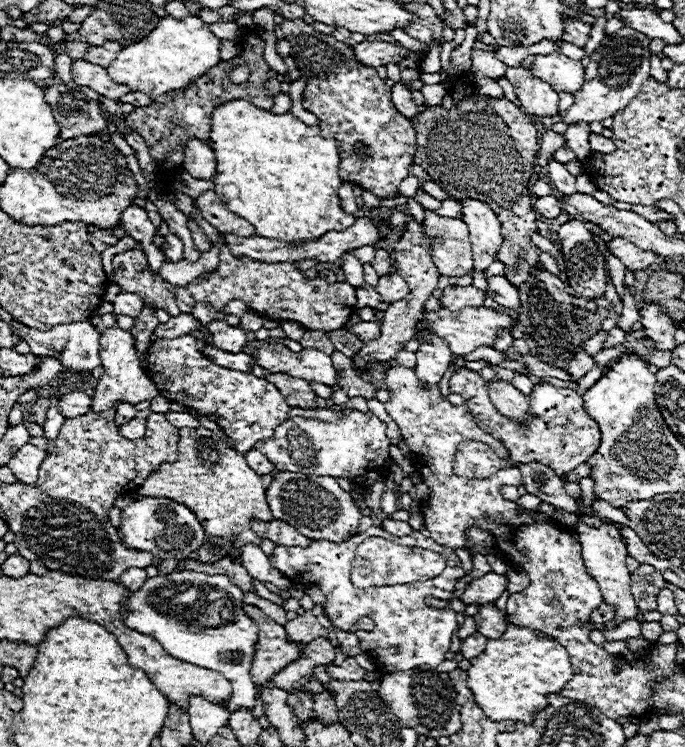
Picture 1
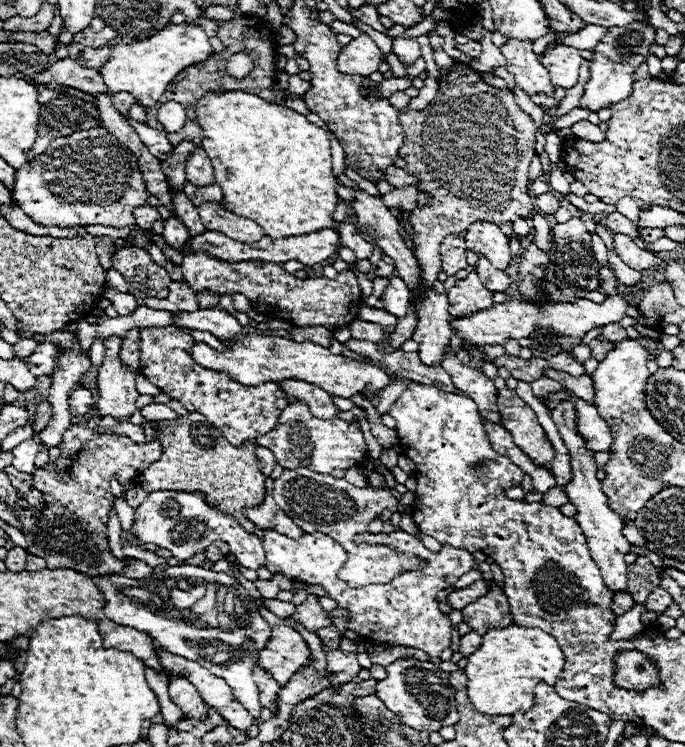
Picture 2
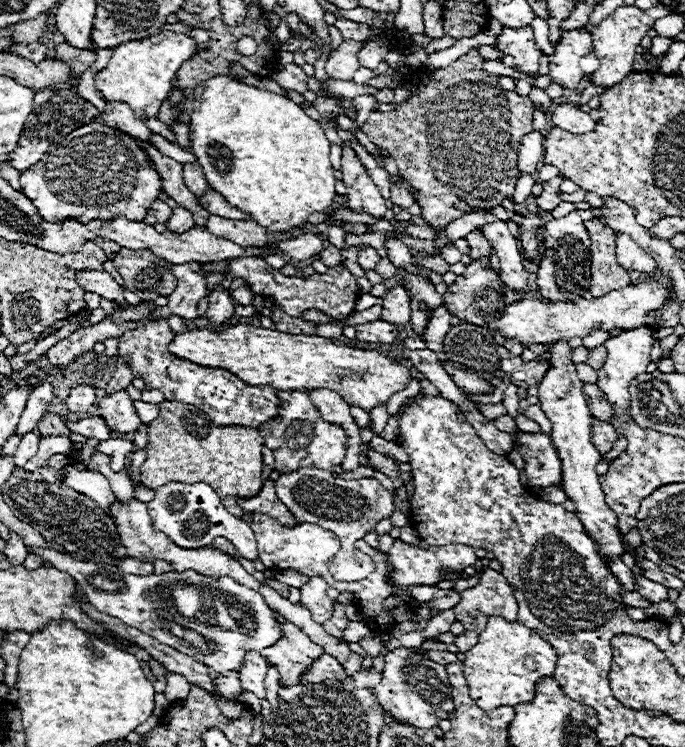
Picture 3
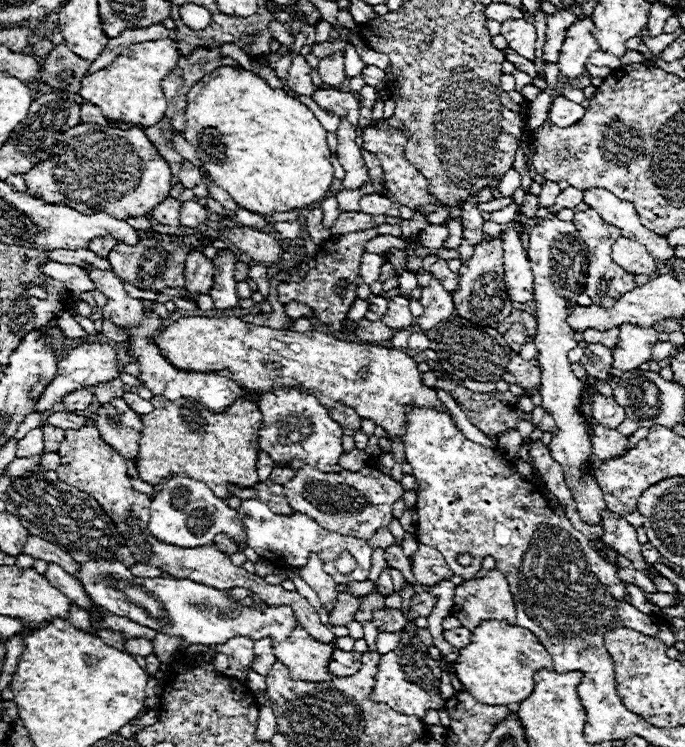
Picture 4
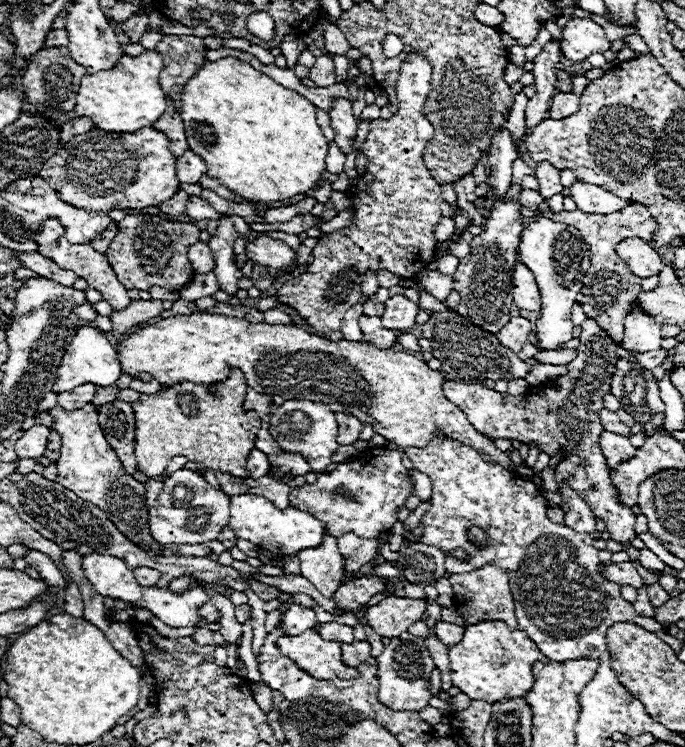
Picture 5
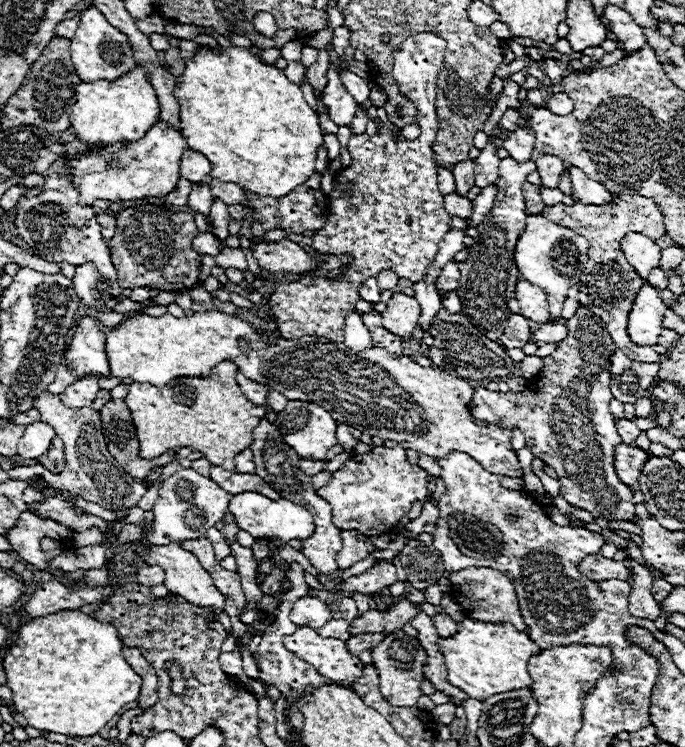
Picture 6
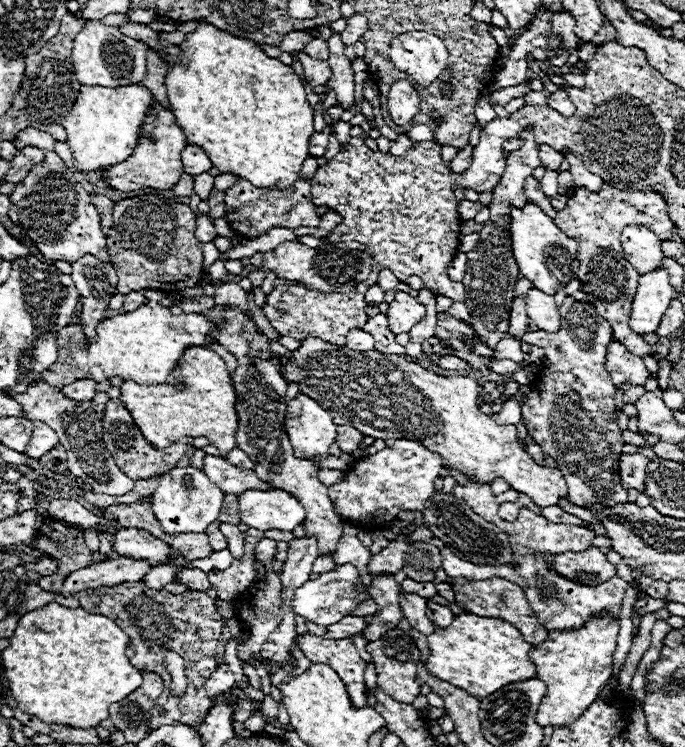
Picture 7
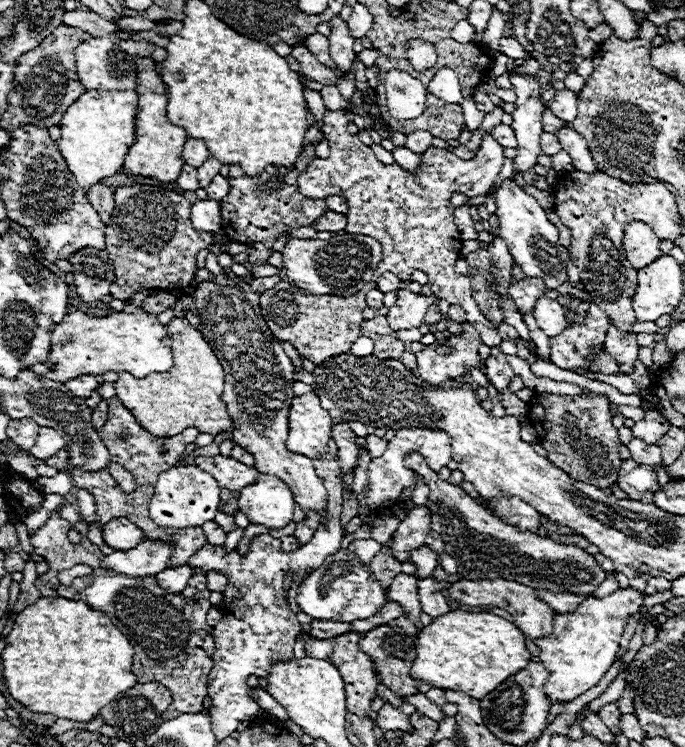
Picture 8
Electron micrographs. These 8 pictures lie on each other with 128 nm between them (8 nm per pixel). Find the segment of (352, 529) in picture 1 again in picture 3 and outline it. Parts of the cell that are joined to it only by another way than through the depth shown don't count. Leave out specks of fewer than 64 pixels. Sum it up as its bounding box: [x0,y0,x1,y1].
[276,468,394,546]

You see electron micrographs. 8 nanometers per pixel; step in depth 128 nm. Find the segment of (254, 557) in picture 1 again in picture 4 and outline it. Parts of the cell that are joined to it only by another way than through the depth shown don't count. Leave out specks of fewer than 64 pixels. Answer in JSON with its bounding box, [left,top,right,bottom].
[148,476,246,546]

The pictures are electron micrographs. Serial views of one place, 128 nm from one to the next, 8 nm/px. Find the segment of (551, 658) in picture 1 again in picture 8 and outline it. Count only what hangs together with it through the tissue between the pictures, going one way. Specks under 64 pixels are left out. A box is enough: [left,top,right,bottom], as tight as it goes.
[410,610,532,700]

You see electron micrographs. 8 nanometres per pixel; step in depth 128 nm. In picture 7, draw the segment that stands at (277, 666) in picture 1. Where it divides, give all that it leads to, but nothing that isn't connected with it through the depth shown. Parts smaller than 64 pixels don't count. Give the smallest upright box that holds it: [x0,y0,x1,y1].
[298,632,366,708]

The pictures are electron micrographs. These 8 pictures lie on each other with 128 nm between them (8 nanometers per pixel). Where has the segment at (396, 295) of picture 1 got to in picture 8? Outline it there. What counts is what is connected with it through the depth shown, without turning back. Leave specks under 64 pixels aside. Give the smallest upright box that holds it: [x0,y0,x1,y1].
[388,288,432,330]

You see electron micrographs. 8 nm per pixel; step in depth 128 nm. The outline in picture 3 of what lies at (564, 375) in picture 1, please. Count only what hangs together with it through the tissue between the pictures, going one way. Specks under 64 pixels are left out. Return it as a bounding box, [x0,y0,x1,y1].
[584,382,614,422]

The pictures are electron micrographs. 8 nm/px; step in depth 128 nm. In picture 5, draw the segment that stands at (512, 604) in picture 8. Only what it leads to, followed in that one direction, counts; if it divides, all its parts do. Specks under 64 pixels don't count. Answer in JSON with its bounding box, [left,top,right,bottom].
[448,564,518,628]

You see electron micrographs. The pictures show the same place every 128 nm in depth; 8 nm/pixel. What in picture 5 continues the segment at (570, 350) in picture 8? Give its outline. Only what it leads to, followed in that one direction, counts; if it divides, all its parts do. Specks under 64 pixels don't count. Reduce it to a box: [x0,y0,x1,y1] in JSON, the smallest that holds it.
[444,318,636,542]

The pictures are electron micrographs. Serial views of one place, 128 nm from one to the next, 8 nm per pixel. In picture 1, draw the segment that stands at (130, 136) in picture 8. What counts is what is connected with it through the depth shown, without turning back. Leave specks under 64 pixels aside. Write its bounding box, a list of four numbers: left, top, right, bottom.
[106,16,220,100]

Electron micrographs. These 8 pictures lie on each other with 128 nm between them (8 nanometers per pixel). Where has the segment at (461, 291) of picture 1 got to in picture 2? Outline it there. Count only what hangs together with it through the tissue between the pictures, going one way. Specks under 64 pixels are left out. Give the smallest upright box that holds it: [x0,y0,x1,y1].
[448,272,494,318]

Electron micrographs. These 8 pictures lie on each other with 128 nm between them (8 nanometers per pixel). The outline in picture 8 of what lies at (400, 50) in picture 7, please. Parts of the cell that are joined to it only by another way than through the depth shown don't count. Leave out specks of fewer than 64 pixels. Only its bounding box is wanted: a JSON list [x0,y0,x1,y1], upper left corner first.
[408,40,436,70]

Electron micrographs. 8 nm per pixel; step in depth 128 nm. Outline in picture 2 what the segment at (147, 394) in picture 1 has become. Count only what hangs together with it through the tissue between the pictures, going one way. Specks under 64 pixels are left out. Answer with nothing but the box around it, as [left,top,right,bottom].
[97,336,138,422]

